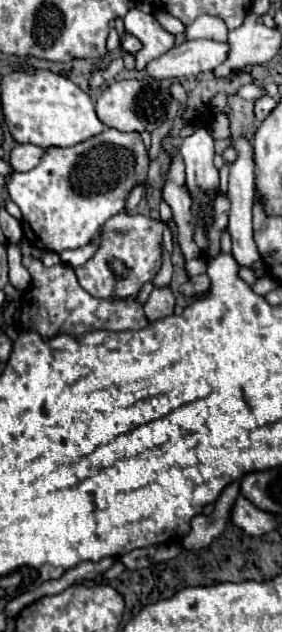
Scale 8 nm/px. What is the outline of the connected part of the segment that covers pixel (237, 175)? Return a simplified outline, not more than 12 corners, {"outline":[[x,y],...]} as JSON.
{"outline":[[250,142],[230,168],[228,232],[232,256],[250,268],[260,260],[252,236],[254,154]]}

